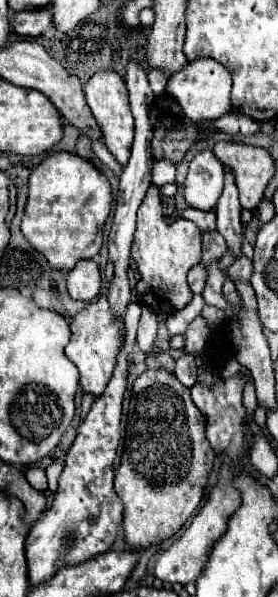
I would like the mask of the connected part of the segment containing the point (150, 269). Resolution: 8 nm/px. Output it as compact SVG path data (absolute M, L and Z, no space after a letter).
M156 184L148 188L146 198L138 208L138 224L136 224L134 244L132 244L132 258L136 260L138 272L142 276L142 282L136 284L138 300L144 300L144 296L152 292L155 297L154 302L144 302L144 304L148 304L154 312L168 312L168 314L184 308L190 302L192 292L188 288L186 274L202 258L202 232L194 222L166 224L160 186Z

